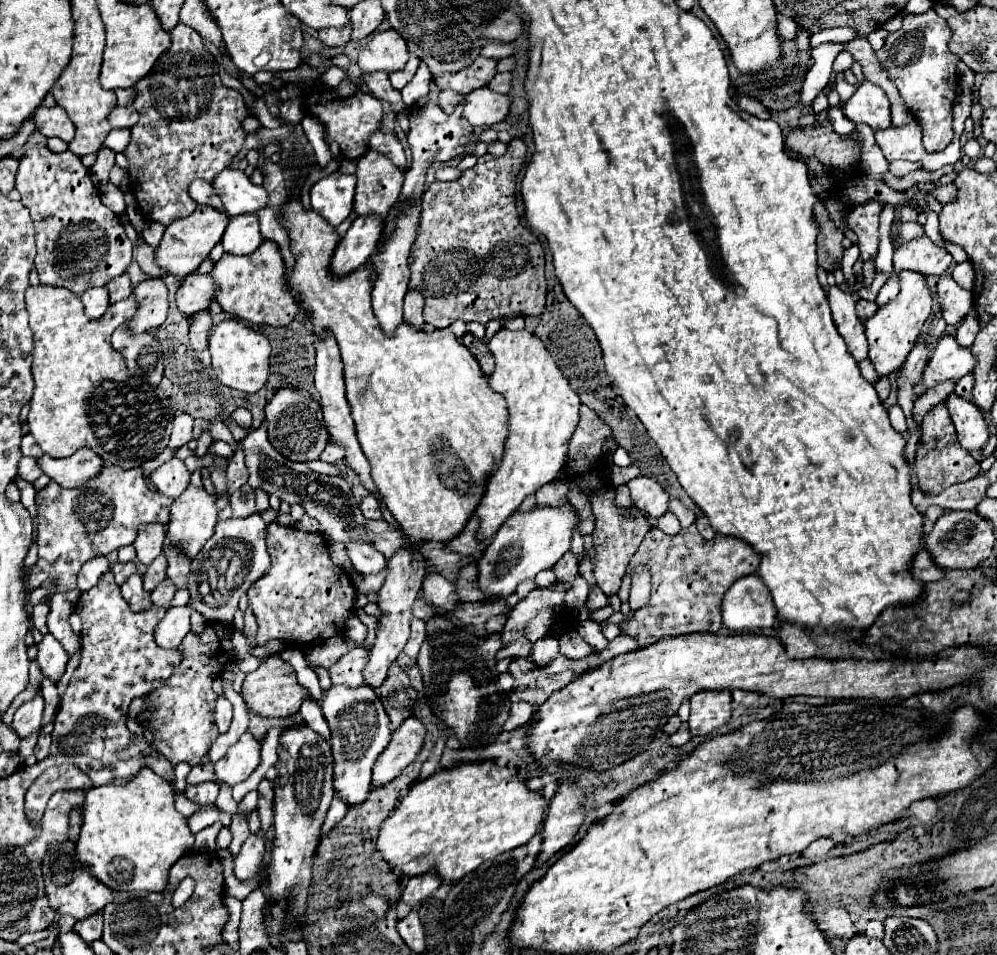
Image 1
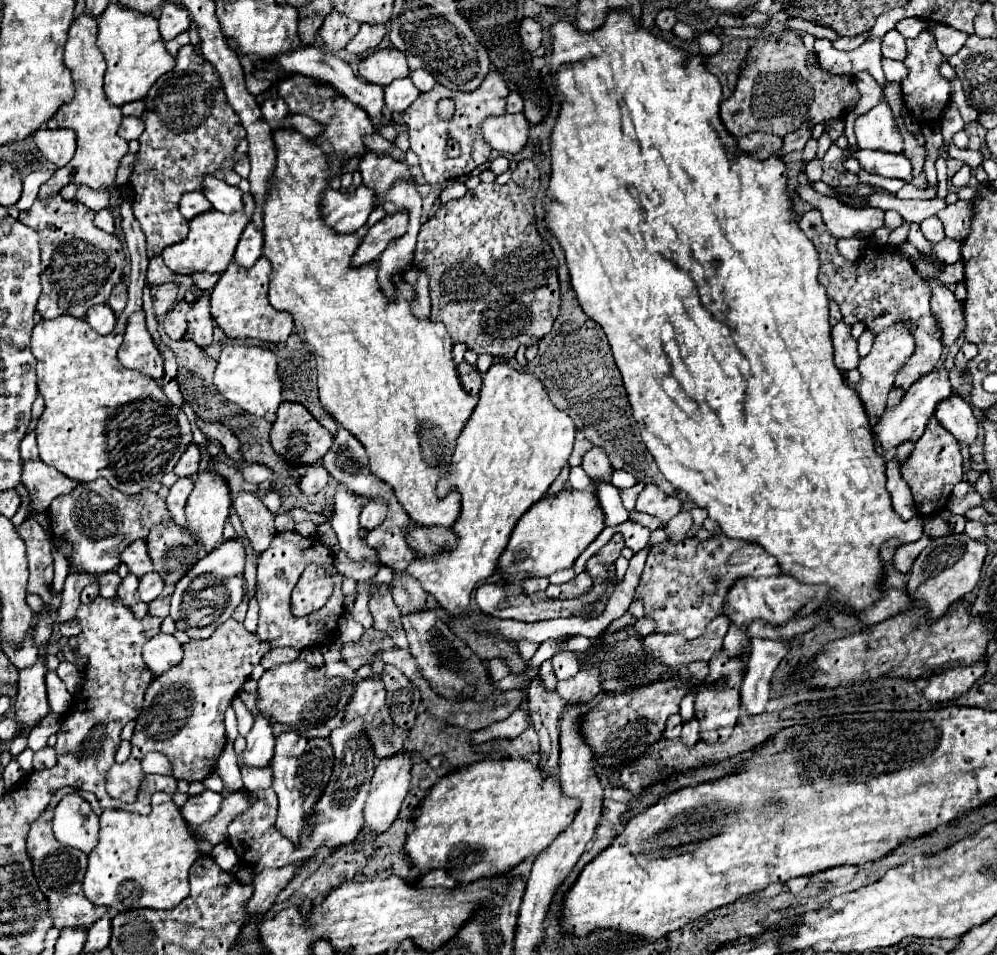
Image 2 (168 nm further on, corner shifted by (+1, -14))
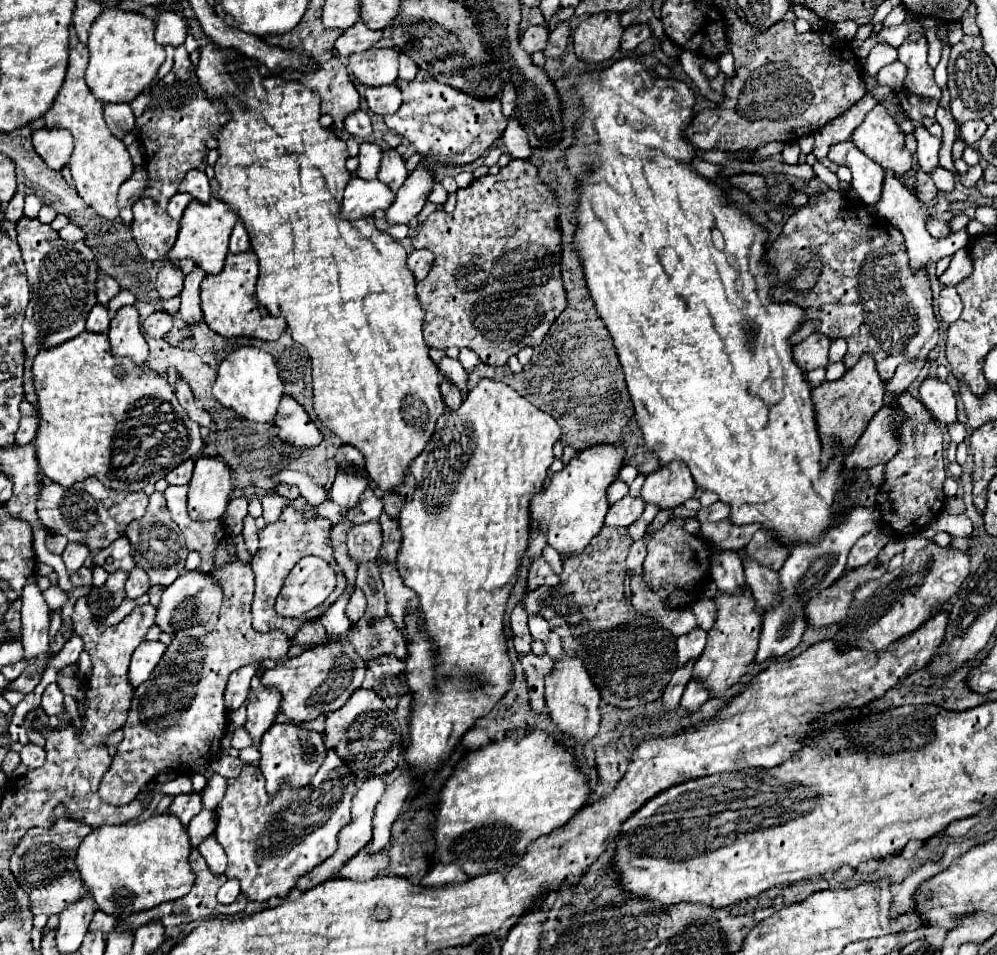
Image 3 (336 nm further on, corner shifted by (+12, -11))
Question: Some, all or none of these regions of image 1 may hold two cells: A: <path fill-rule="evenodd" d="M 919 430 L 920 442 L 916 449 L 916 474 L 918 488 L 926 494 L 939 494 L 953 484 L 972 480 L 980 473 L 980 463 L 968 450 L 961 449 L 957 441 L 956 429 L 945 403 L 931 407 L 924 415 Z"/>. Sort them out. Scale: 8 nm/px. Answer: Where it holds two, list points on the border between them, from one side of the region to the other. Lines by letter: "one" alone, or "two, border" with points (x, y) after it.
A: one

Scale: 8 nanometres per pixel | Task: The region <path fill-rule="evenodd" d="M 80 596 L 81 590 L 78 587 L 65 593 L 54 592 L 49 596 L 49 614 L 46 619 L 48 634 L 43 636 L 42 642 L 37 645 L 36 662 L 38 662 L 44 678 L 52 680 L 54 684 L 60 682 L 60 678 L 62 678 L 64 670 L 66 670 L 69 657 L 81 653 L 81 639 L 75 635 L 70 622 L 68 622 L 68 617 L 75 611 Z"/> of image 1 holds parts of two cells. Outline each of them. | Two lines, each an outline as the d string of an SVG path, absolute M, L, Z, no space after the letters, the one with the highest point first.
M78 587L65 593L54 592L49 596L46 627L48 633L64 647L68 657L81 653L81 639L75 635L68 622L68 617L75 611L80 596L81 590Z
M50 633L43 636L42 642L37 645L36 662L38 662L44 678L58 684L65 672L64 670L66 670L68 661L68 654L65 653L60 642L57 642Z

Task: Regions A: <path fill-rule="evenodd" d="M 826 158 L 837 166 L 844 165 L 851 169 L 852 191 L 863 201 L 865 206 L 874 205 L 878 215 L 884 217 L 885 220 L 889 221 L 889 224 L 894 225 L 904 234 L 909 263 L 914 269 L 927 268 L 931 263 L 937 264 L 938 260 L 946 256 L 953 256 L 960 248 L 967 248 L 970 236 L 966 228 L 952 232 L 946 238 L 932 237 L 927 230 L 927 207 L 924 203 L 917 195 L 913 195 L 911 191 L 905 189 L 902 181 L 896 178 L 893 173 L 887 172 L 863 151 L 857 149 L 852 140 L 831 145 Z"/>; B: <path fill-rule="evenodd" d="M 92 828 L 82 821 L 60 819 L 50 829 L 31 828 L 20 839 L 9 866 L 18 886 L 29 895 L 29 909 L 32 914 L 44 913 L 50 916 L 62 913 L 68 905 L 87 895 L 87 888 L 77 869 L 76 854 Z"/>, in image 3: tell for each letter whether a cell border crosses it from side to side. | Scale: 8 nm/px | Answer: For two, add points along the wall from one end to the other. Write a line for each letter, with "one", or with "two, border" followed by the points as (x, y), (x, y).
A: two, border (887, 172), (883, 176), (879, 199), (875, 206)
B: one

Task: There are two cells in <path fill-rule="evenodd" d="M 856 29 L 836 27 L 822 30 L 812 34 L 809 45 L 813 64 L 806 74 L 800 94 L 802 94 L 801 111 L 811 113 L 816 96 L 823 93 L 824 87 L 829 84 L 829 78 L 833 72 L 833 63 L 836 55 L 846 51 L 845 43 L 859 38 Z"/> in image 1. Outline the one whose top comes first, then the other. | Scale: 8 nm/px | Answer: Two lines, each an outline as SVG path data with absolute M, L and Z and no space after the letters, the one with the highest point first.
M849 26L836 27L812 34L809 37L809 45L810 47L816 47L826 43L847 43L859 37L859 33L854 28L850 28Z
M826 43L811 47L810 54L813 64L806 74L800 94L802 94L801 111L811 113L816 96L823 93L824 87L829 84L829 78L833 72L833 63L836 55L846 51L845 43Z

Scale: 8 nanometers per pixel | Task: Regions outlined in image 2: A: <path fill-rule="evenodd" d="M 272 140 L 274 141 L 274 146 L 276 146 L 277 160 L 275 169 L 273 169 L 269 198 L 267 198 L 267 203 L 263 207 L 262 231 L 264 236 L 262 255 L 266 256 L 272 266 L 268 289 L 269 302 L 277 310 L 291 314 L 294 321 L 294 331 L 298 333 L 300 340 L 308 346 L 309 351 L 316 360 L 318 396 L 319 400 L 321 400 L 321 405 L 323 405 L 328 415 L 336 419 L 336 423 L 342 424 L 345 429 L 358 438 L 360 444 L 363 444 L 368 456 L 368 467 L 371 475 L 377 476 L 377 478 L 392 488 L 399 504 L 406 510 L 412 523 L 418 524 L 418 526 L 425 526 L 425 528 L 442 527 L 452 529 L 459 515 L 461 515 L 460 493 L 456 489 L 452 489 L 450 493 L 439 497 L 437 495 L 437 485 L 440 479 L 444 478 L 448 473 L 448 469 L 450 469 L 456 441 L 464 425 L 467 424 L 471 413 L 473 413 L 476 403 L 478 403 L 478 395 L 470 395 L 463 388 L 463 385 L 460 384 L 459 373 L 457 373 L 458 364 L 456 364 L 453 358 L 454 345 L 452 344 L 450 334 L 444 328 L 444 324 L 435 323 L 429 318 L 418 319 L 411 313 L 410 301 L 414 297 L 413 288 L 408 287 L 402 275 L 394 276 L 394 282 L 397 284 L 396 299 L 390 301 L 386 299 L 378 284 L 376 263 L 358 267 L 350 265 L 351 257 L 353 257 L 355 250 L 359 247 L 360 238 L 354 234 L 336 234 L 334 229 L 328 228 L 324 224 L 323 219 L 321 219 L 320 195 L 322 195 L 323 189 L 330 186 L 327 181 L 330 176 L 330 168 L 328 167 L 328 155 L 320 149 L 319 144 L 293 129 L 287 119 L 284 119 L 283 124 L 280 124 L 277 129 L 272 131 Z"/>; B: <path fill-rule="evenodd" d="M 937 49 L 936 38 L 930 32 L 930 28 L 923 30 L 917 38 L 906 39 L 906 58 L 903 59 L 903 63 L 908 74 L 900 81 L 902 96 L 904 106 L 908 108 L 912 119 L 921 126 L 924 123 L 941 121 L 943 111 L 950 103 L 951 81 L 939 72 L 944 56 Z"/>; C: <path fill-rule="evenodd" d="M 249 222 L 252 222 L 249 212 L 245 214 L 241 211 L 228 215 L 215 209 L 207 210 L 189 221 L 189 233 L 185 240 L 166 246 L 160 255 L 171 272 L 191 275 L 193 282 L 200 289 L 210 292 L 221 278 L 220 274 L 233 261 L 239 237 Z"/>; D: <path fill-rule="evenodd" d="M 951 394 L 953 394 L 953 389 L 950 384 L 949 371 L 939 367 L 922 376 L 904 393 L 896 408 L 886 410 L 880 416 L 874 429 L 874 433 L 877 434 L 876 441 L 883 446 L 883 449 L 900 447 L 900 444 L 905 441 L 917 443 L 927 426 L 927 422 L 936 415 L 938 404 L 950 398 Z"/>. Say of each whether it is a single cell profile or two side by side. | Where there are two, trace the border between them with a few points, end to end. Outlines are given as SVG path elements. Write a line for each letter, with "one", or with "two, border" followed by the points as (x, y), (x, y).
A: one
B: one
C: two, border (219, 274), (200, 271), (192, 276)
D: one

